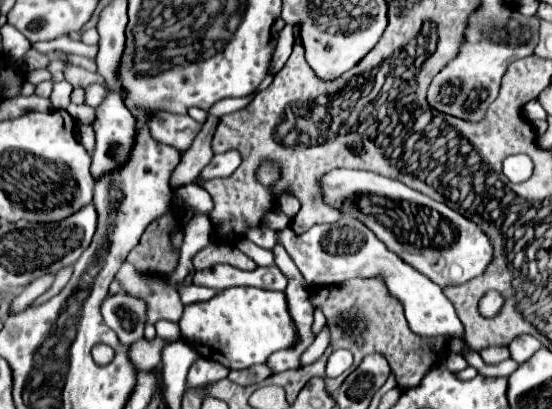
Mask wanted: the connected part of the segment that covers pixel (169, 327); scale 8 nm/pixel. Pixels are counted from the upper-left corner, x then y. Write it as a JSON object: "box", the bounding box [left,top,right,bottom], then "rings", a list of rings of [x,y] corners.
{"box":[155,320,181,342],"rings":[[[159,320],[155,324],[155,328],[157,328],[157,338],[167,340],[167,342],[175,342],[179,338],[179,334],[181,334],[177,322],[169,322],[169,320]]]}

